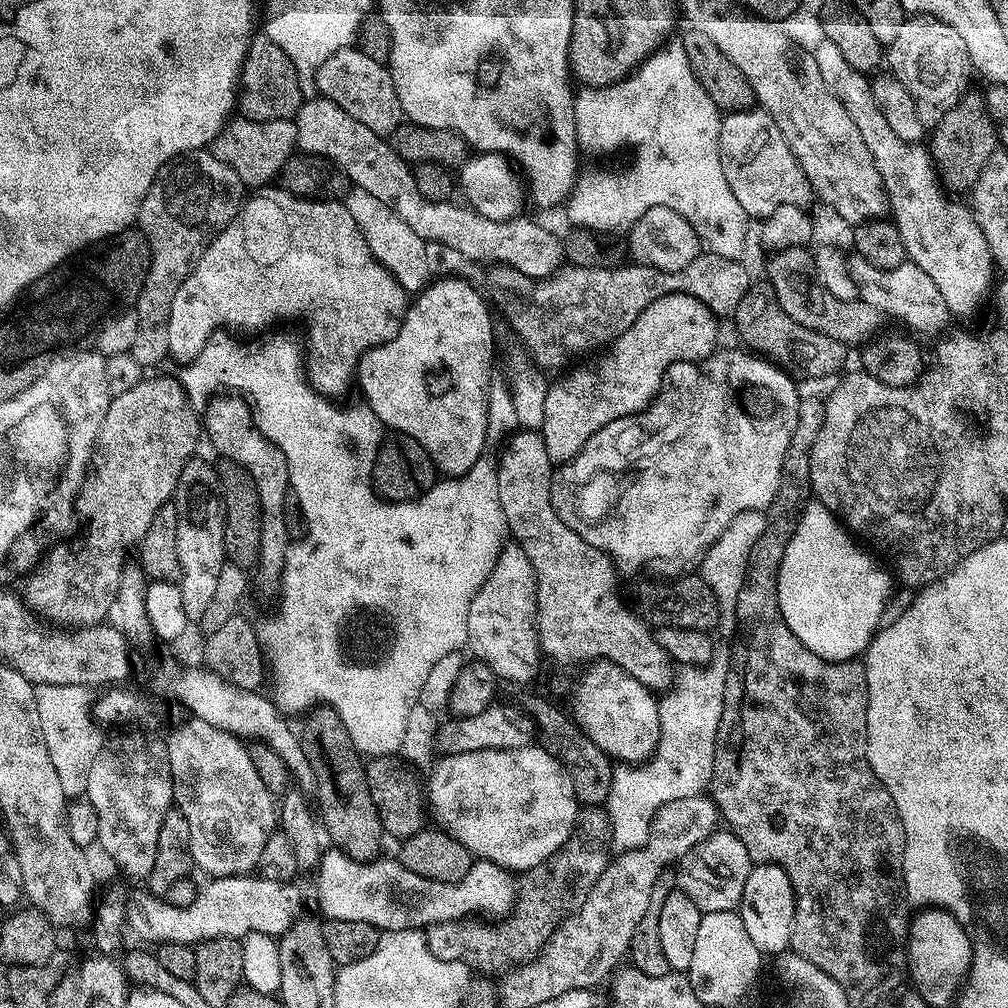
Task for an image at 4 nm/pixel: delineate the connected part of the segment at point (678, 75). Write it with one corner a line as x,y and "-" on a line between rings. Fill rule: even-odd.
683,39
671,40
660,44
635,70
616,83
584,86
575,93
574,122
579,147
620,148
623,144
629,144
630,147
636,148
636,161
625,176
588,176
585,180
583,177
566,202
568,220
576,230
624,234
636,225
638,218
642,218
646,210
654,206
666,206
682,214
682,218
686,218
686,222
694,226
694,234
698,234
701,249
705,253
740,260
744,247
748,244
750,217
746,210
742,210
738,198
734,198
734,190
730,190
726,174
722,174
722,113
718,106
714,106
710,94
702,90
698,78
694,78
690,70
690,58
686,58

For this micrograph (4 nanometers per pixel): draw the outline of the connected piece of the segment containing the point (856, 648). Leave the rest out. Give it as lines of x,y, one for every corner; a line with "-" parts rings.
808,502
800,513
796,533
790,538
790,542
786,542
786,554
782,554
782,566
776,579
780,613
798,642
802,642
802,646
806,646
823,660
854,660
867,652
869,642
879,629
884,604
894,591
893,577
883,567
880,569
871,560
873,557
859,546
861,547
836,513
818,502

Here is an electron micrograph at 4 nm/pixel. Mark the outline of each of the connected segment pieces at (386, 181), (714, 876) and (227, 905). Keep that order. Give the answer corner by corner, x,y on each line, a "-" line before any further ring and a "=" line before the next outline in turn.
323,98
305,99
294,123
301,153
331,160
339,171
347,174
355,187
367,190
378,198
378,202
390,206
390,210
394,210
394,214
398,214
398,218
402,218
402,222
406,222
406,226
410,226
410,230
414,230
418,238
428,241
429,245
441,244
480,264
507,266
533,282
554,277
561,271
566,260
561,237
556,237
550,229
532,220
491,220
459,203
452,204
448,200
430,202
422,198
414,183
412,168
395,152
391,143
370,130
370,126
362,126
358,118
350,118
350,114
334,102
=
717,830
698,842
698,846
694,846
694,850
690,850
678,862
679,891
684,892
686,898
690,898
690,902
700,908
701,913
737,911
753,863
746,846
742,846
731,830
=
259,874
217,876
197,891
190,906
174,906
166,898
152,895
147,890
131,893
128,900
127,927
136,936
149,940
152,946
162,944
198,945
214,938
243,938
251,932
283,936
298,920
296,911
300,900
291,883
268,880

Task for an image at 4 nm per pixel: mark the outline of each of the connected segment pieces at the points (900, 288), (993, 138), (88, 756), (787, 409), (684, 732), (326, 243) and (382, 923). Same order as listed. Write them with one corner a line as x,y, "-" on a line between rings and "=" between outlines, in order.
855,254
849,255
847,261
857,297
877,308
885,317
893,316
894,319
901,320
905,324
903,325
905,329
913,328
913,330
908,329
913,333
936,331
939,333
945,327
943,324
950,319
948,307
938,286
934,286
926,270
922,270
916,264
905,262
890,270
882,270
878,266
870,266
866,258
=
980,94
972,95
964,95
930,132
933,144
930,155
935,163
939,182
949,193
971,193
986,162
998,148
996,126
984,110
984,97
=
37,684
36,701
38,702
38,718
42,722
42,738
46,738
46,750
50,754
50,762
54,762
54,774
58,774
58,783
62,786
62,794
66,798
83,797
88,791
90,765
94,763
94,758
98,758
98,750
102,746
100,732
94,728
95,723
92,717
94,712
93,693
82,686
=
739,350
740,352
720,351
713,351
712,355
706,359
702,410
697,411
696,424
688,424
691,426
692,432
688,432
688,440
682,441
680,448
672,448
672,452
668,452
668,456
648,456
648,464
644,464
644,468
628,468
628,464
624,464
624,448
620,448
620,452
612,452
612,457
620,456
620,468
624,468
624,471
620,472
620,480
612,480
612,476
616,476
616,472
604,472
604,440
612,440
612,432
598,430
598,434
594,434
590,438
590,442
586,442
586,446
582,446
582,450
578,450
574,459
555,469
552,477
552,491
555,493
552,497
552,505
556,507
558,518
562,522
566,522
566,526
570,526
570,530
574,530
574,534
578,534
578,538
590,542
590,546
598,546
598,550
613,557
617,569
624,571
625,568
628,572
644,571
649,572
652,576
660,576
656,578
675,578
685,575
691,569
688,568
691,564
692,567
699,565
705,550
716,541
718,534
722,534
722,530
726,530
726,526
730,526
730,522
734,522
734,518
738,518
738,514
766,510
772,505
778,494
780,482
784,479
782,466
786,458
786,450
790,446
790,438
794,438
794,426
798,426
798,406
802,399
801,393
796,393
796,384
791,380
793,377
772,360
761,358
746,350
=
668,694
664,700
659,701
659,706
660,742
651,762
647,766
616,766
612,770
612,789
608,795
606,811
608,825
612,831
611,847
620,854
644,847
654,818
662,806
678,802
678,798
694,798
701,795
712,783
716,735
724,703
720,700
675,700
672,694
=
265,186
249,195
226,230
209,240
186,282
178,286
174,302
170,302
168,355
173,361
190,362
202,346
206,346
208,335
214,331
262,328
279,316
300,316
303,312
312,312
308,348
306,344
308,383
317,392
334,398
338,392
347,390
348,383
353,383
360,355
367,348
394,338
397,317
405,308
404,287
373,259
354,218
350,218
350,210
346,210
339,199
301,198
284,191
283,187
=
331,850
332,852
325,851
320,857
320,862
318,865
318,873
320,872
320,912
321,917
330,920
345,920
346,922
370,922
375,926
386,932
393,932
394,930
410,930
411,928
418,928
421,930
426,930
431,924
441,924
442,922
464,922
469,918
476,918
472,916
501,916
500,918
507,917
509,913
516,906
518,884
514,879
513,873
509,872
508,869
498,866
494,862
489,860
477,859
470,866
470,870
466,870
466,878
462,878
458,882
453,884
447,884
446,882
434,882
430,878
422,878
418,874
414,874
414,870
406,870
401,866
399,859
392,858
392,860
380,860
381,858
373,858
369,861
367,860
355,860
350,858
342,851

